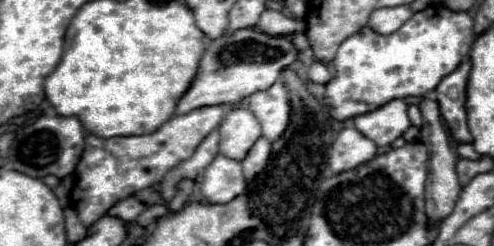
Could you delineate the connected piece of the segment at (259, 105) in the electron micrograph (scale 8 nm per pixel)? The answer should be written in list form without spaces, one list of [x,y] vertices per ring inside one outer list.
[[[279,80],[277,84],[273,84],[273,88],[249,96],[249,110],[257,116],[263,128],[263,136],[269,142],[275,142],[277,138],[283,136],[283,132],[289,126],[289,114],[291,114],[289,90]]]

